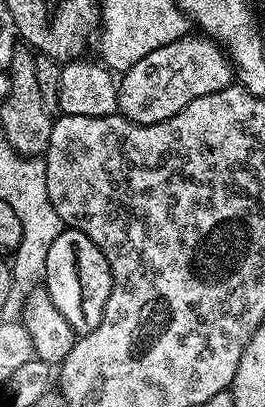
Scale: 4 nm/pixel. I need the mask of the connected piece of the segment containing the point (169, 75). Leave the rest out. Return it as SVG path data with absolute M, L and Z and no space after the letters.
M188 33L183 39L172 41L172 45L152 49L148 57L140 57L136 65L121 72L117 80L117 114L140 125L168 121L168 117L176 117L196 97L208 97L208 93L231 86L235 79L233 63L213 39L201 33Z

